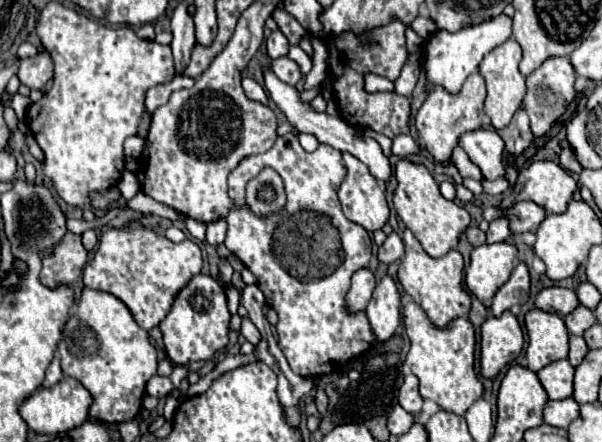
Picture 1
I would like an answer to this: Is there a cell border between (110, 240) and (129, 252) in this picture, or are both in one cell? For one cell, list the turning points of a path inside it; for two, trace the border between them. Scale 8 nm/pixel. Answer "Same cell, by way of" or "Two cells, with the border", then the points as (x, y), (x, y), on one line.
Same cell, by way of (119, 250)

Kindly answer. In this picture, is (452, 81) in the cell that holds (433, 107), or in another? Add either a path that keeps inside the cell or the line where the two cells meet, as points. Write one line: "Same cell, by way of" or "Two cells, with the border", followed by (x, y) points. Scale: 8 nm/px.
Two cells, with the border (428, 92), (431, 92), (434, 88), (443, 88), (444, 92), (447, 93), (460, 93), (467, 77), (478, 70)

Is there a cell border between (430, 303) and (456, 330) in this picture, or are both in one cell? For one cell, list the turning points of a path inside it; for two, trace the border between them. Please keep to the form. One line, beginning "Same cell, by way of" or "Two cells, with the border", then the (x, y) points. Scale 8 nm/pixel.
Two cells, with the border (407, 299), (417, 303), (425, 311), (427, 317), (437, 327), (442, 329), (445, 329), (457, 317), (468, 318)

